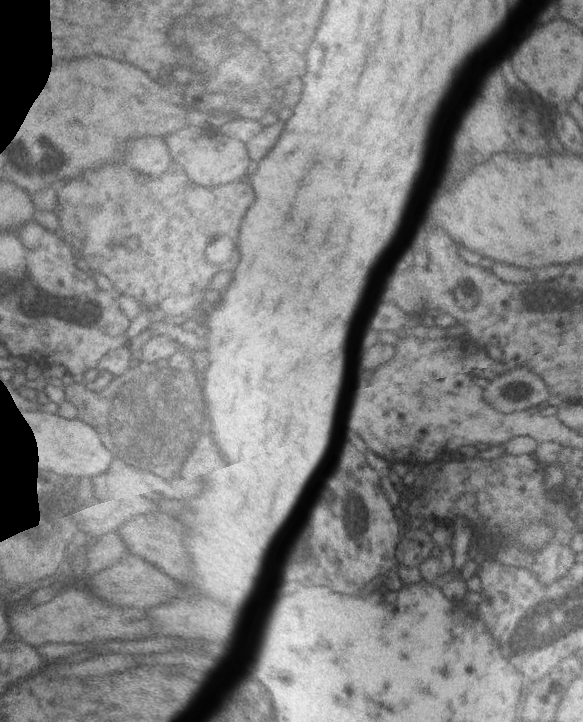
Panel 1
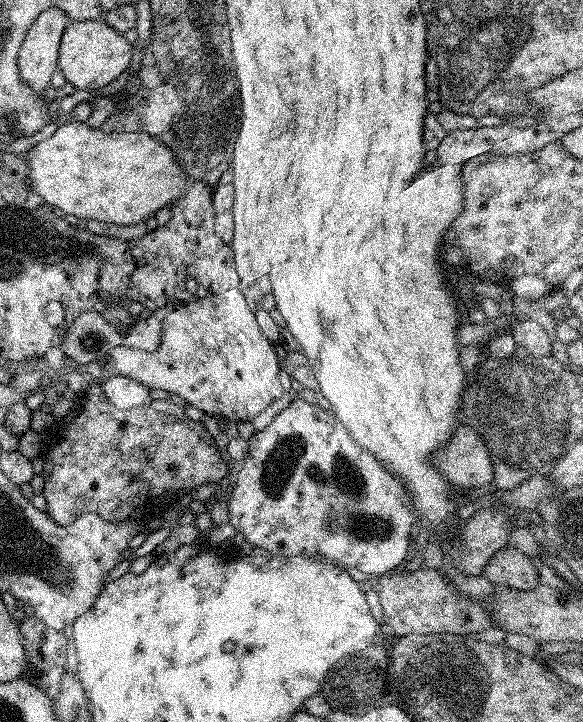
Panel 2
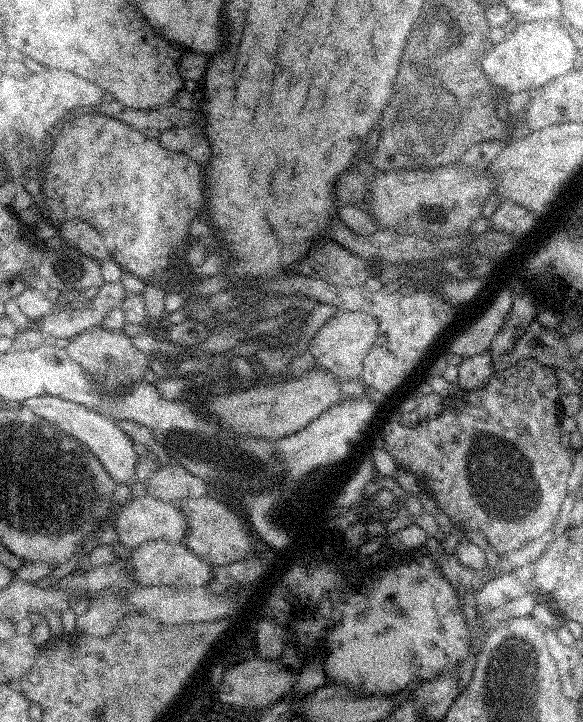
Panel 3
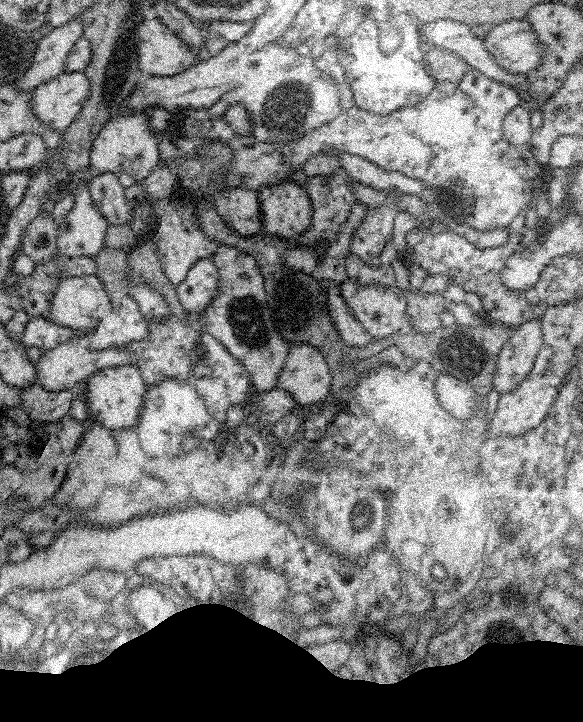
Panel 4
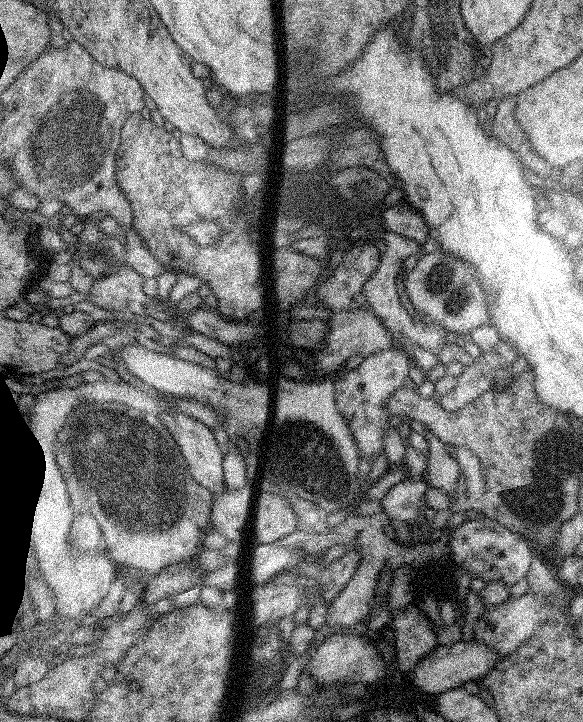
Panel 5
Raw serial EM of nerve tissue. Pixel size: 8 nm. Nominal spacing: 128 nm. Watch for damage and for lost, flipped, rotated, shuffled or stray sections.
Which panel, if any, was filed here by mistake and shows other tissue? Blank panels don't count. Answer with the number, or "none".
4

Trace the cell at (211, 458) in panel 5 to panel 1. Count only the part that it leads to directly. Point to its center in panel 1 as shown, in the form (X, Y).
(68, 446)

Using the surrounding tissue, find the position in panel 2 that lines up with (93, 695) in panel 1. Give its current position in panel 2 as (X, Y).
(549, 688)

